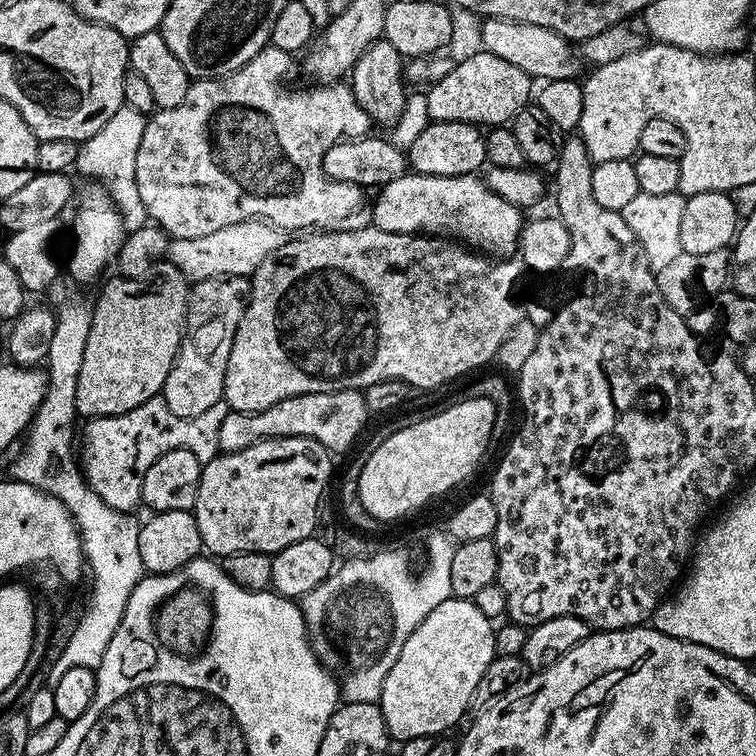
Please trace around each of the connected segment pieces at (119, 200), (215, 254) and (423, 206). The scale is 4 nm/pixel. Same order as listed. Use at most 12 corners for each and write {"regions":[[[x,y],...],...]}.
{"regions":[[[120,108],[75,167],[107,189],[132,230],[150,220],[136,155],[145,113]],[[262,220],[172,240],[168,260],[192,282],[251,277],[285,242]],[[479,175],[394,178],[373,228],[517,255],[521,209]]]}

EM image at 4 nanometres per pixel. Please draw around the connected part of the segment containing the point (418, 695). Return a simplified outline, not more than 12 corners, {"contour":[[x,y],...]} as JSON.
{"contour":[[472,601],[434,606],[378,703],[396,742],[447,733],[496,657]]}

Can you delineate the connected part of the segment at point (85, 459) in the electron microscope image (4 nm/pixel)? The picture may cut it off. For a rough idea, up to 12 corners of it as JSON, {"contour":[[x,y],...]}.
{"contour":[[163,395],[83,425],[85,480],[133,513],[162,454],[219,455],[228,411],[174,414]]}

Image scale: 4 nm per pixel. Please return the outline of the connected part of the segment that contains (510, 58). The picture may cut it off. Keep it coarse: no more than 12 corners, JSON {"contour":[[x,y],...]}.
{"contour":[[485,19],[483,51],[537,81],[571,80],[582,64],[546,26]]}

